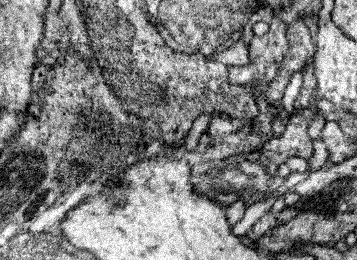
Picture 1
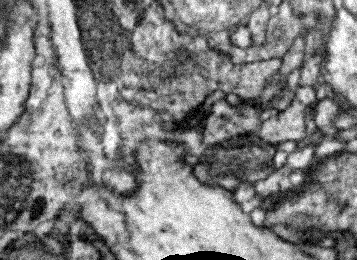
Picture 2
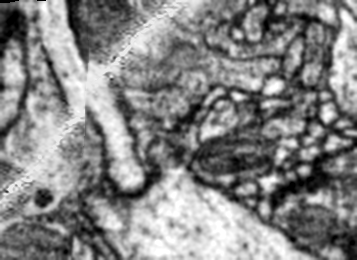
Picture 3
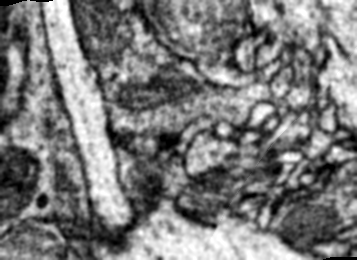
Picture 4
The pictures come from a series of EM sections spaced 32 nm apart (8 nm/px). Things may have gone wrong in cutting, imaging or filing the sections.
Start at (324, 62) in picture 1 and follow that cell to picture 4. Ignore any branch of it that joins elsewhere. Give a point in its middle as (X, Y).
(356, 103)

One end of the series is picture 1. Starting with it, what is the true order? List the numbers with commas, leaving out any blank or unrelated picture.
1, 2, 3, 4

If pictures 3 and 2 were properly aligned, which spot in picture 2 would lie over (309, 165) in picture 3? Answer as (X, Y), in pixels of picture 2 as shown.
(300, 170)

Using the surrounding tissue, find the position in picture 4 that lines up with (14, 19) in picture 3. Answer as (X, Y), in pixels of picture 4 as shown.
(22, 8)

